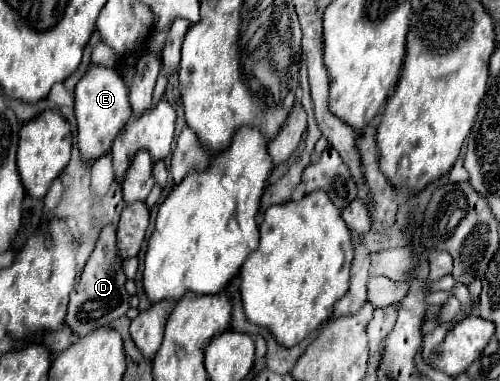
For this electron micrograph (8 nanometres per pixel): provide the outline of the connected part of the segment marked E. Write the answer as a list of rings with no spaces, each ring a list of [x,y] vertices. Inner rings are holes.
[[[91,63],[74,92],[79,151],[83,159],[97,159],[111,149],[113,139],[119,135],[119,131],[125,127],[133,113],[129,105],[129,87],[117,69]]]

